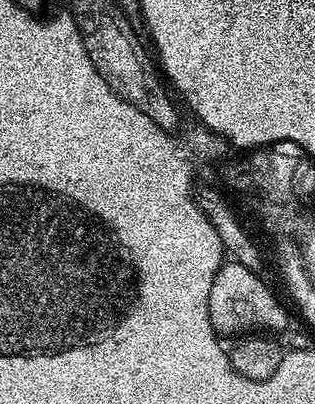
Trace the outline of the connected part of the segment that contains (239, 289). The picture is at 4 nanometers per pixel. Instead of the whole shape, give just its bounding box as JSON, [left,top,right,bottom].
[210,262,290,337]

